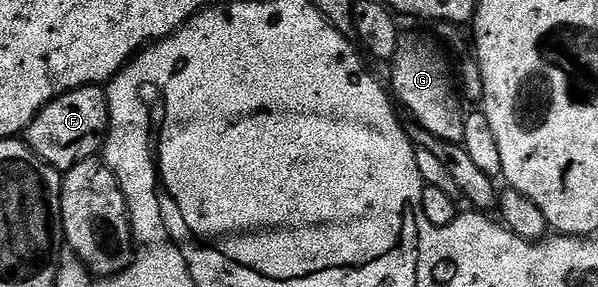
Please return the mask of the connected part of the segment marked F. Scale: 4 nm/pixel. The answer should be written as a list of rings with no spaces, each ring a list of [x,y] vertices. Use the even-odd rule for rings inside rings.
[[[86,84],[45,104],[26,127],[24,142],[40,159],[65,174],[72,166],[95,159],[105,149],[109,132],[110,111],[105,87]]]

